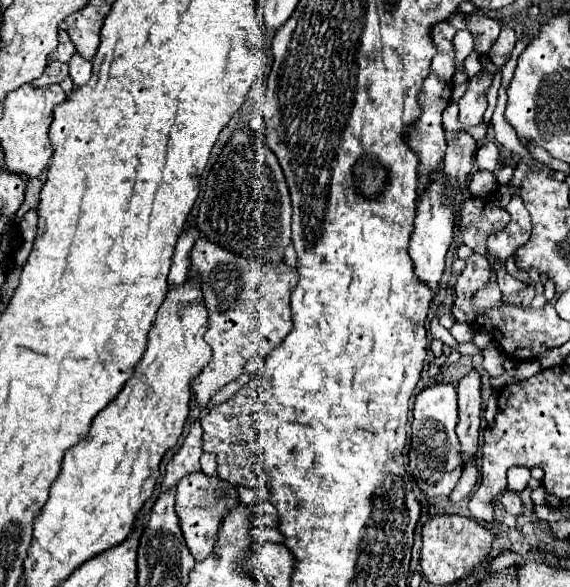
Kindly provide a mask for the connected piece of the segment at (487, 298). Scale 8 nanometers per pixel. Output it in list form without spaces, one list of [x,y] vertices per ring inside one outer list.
[[[491,270],[491,278],[489,278],[489,282],[481,288],[481,290],[477,290],[477,294],[475,294],[475,306],[479,308],[479,310],[491,310],[491,308],[495,308],[497,306],[497,302],[501,302],[501,290],[499,290],[499,286],[497,286],[497,272],[495,270]]]

